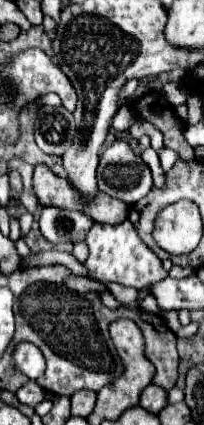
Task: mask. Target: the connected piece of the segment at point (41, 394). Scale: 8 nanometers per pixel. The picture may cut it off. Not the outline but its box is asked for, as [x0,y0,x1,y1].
[16,380,46,406]

